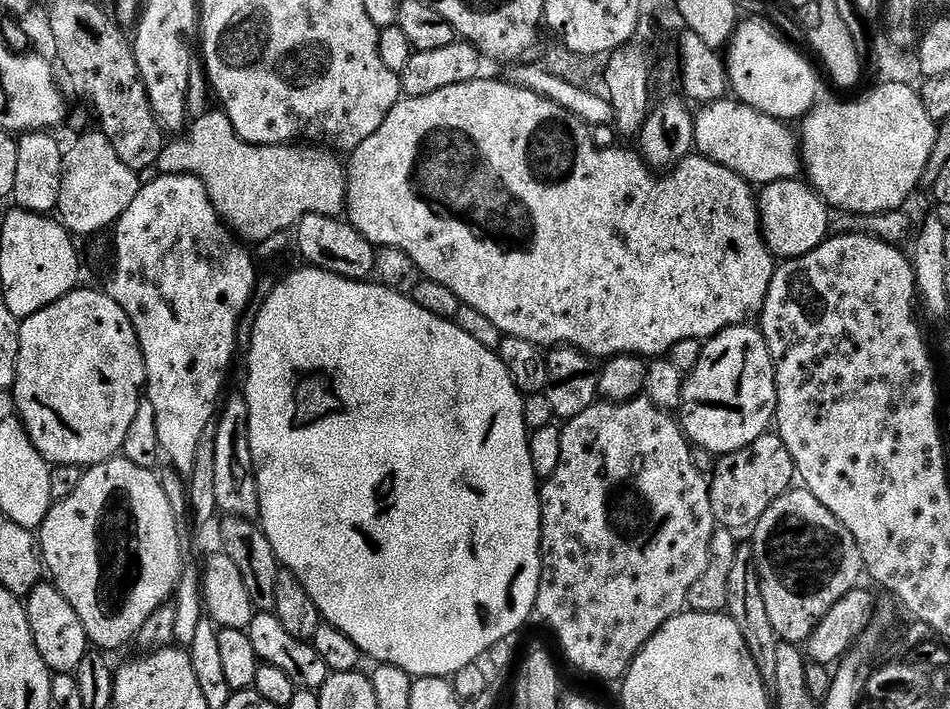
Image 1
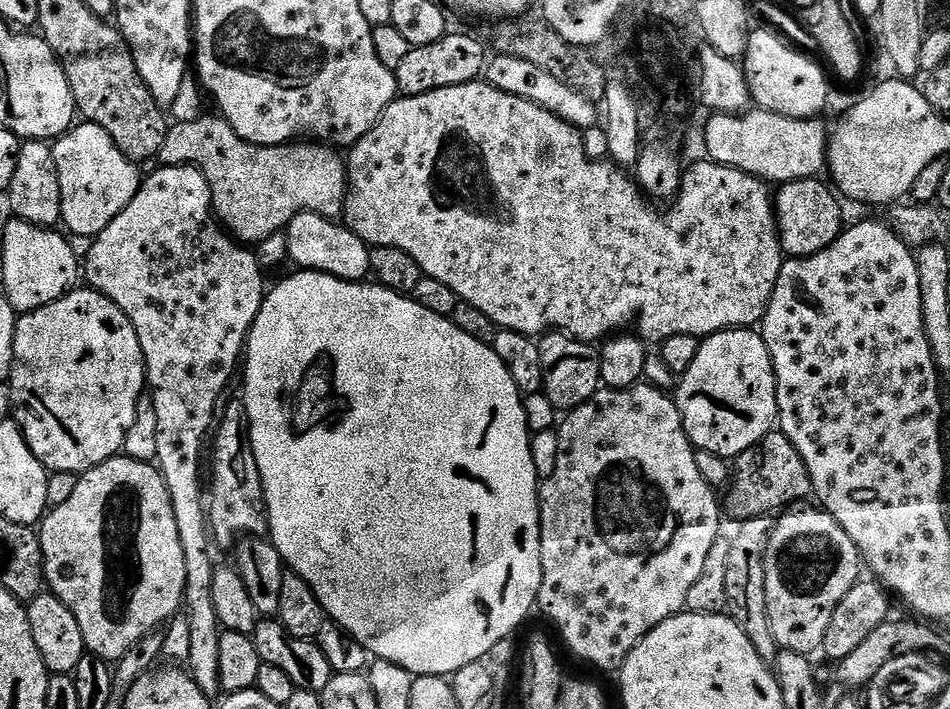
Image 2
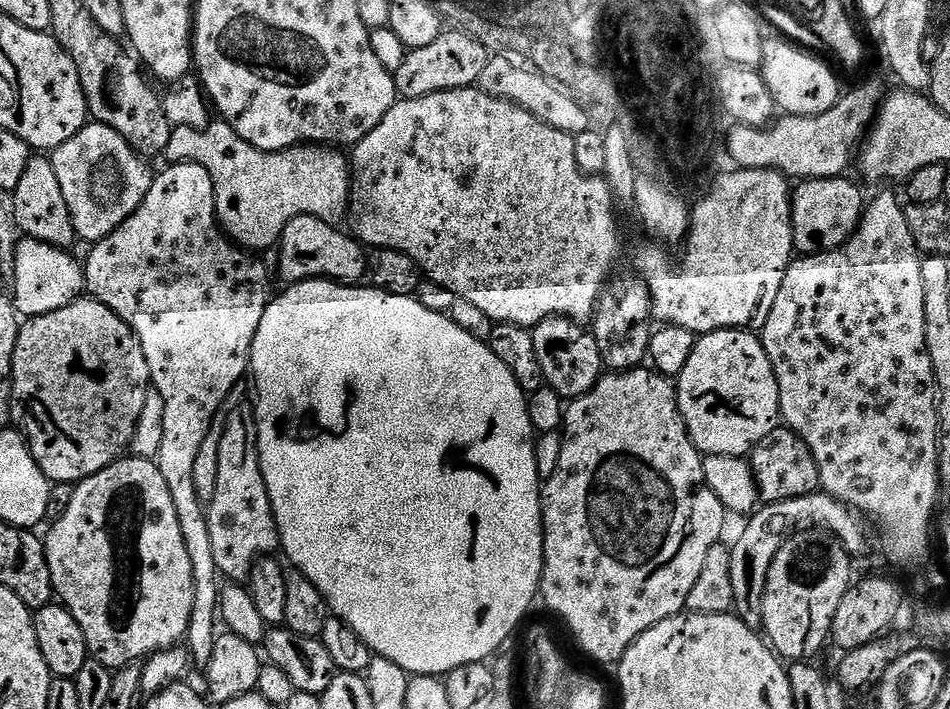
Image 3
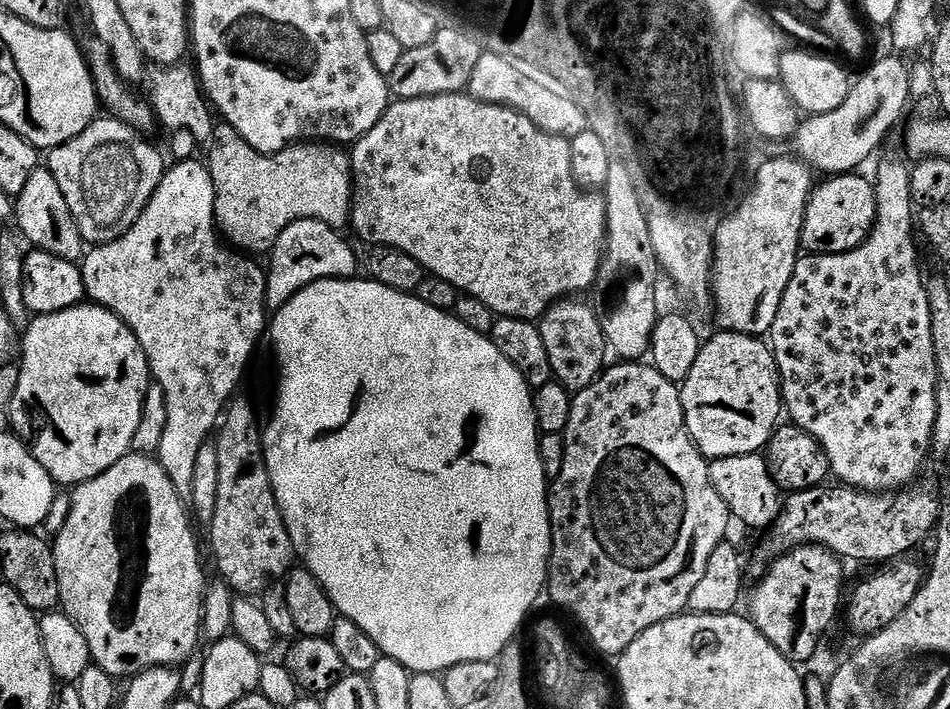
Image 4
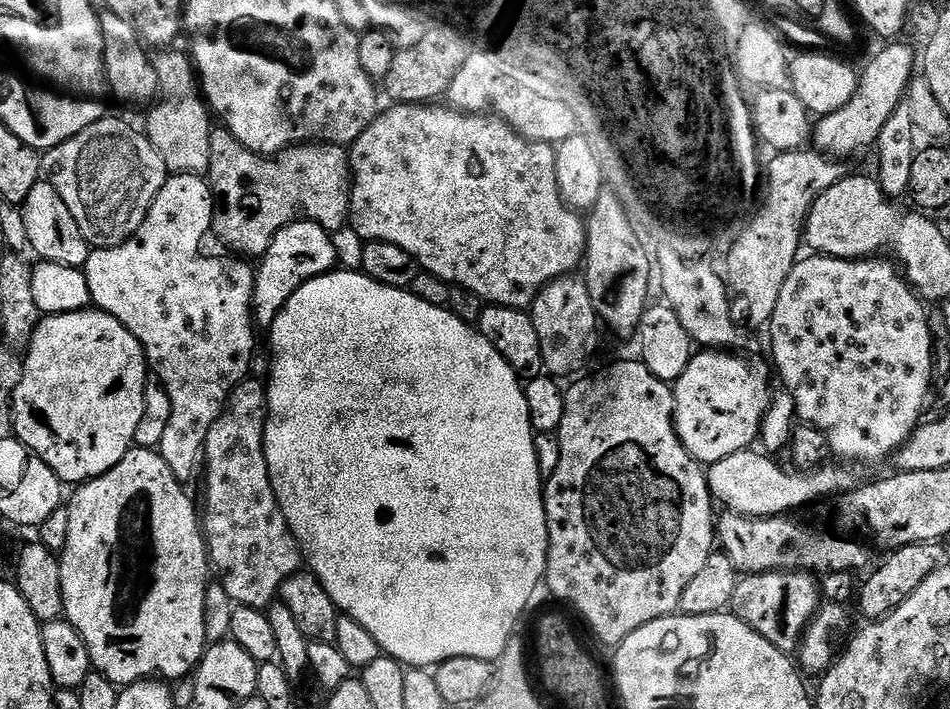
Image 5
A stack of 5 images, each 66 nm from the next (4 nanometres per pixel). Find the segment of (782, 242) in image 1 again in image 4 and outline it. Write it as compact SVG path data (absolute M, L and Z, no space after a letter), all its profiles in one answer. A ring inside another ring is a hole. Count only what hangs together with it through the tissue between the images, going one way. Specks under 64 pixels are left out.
M861 174L833 175L813 187L802 222L800 246L813 256L842 254L857 248L876 221L876 189L873 181Z

